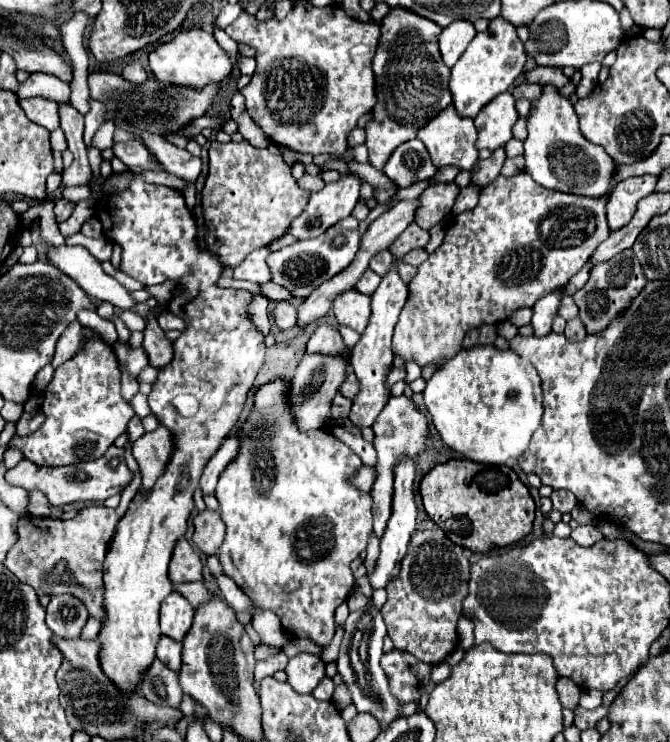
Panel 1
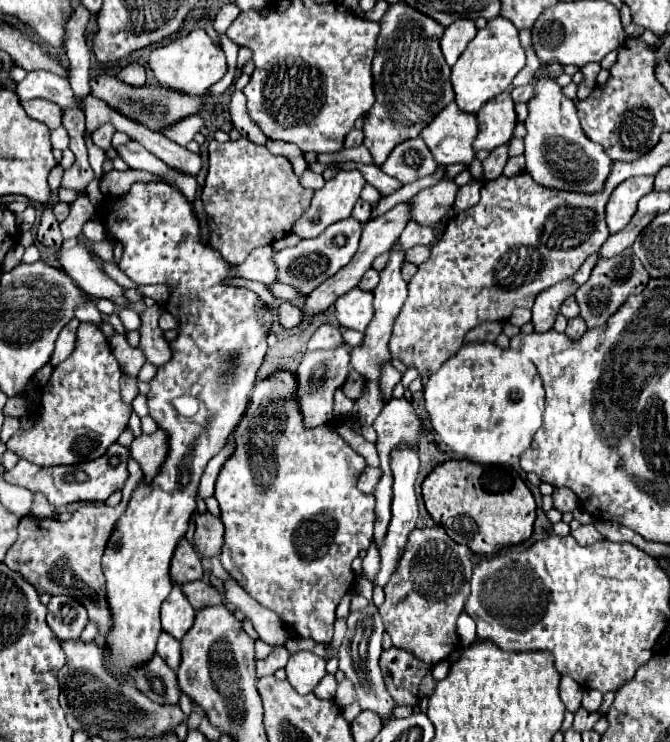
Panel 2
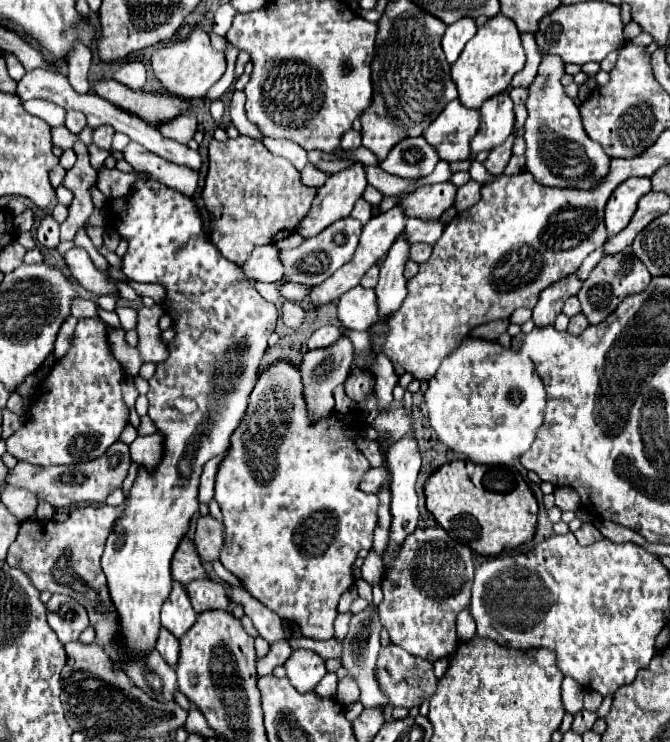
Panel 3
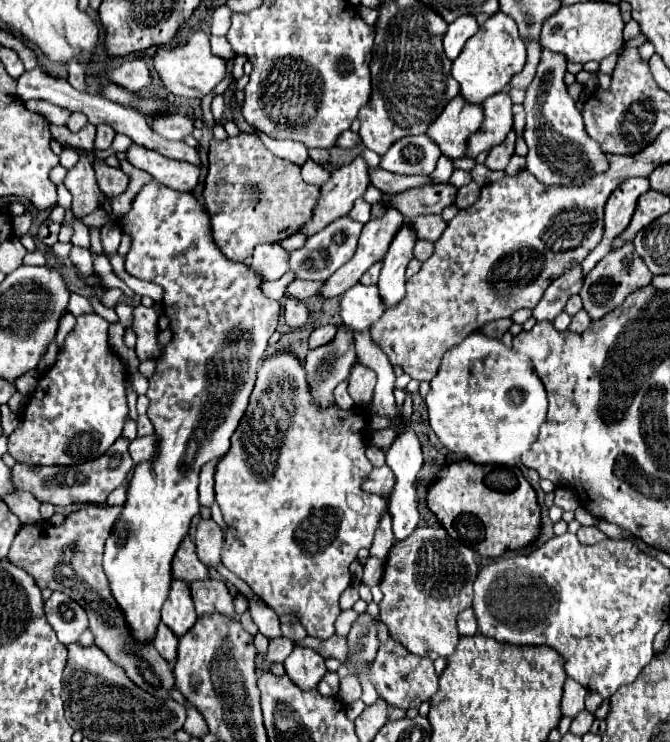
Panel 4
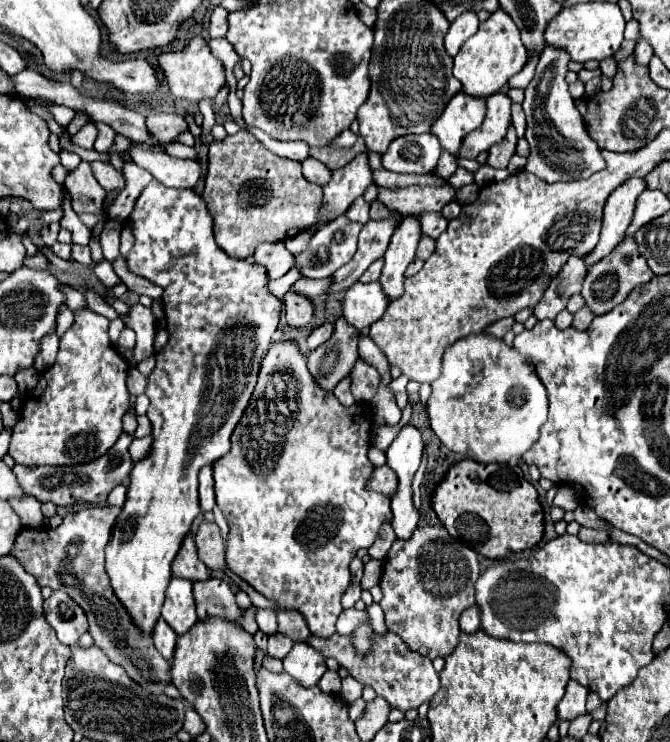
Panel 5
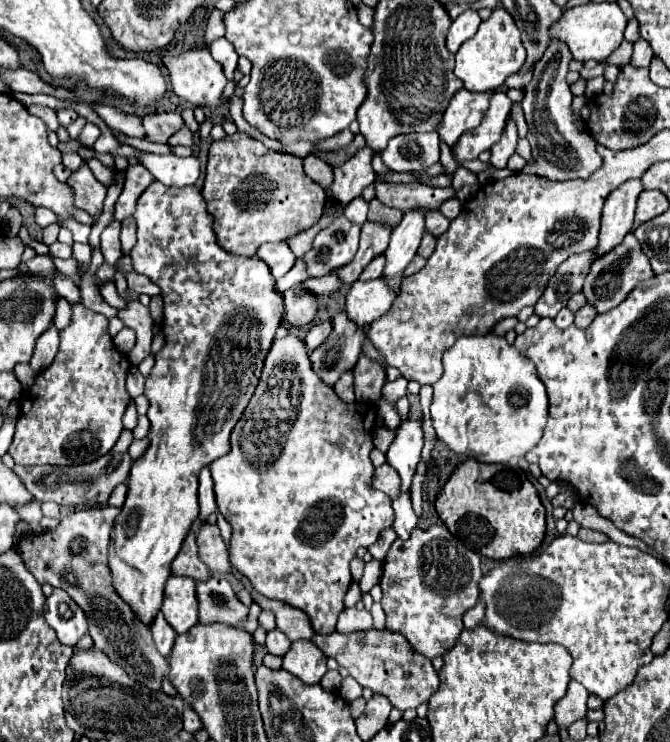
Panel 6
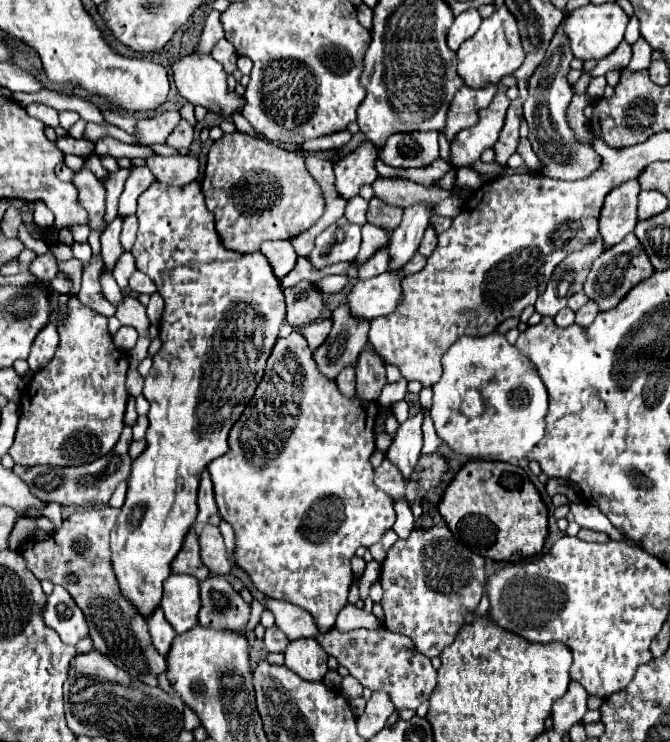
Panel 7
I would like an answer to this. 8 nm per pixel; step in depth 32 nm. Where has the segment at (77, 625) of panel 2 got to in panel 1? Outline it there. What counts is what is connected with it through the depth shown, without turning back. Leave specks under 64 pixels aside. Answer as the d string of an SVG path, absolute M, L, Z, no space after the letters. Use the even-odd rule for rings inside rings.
M52 596L46 606L46 624L58 638L78 638L86 624L86 608L76 596Z

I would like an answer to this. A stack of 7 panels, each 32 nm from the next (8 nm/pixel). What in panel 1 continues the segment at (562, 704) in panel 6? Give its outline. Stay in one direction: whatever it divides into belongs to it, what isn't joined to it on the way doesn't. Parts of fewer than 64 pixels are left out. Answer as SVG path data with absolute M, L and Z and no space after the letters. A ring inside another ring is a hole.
M560 678L558 684L556 684L556 690L558 690L560 702L562 702L564 708L568 708L568 710L576 710L576 708L578 708L578 702L580 702L580 694L582 694L582 690L580 690L572 680Z

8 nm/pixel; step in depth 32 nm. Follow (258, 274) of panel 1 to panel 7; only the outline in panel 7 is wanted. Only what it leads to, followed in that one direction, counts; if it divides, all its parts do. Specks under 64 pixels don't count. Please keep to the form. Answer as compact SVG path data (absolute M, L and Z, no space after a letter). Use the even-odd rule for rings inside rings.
M268 240L260 246L260 252L266 254L278 278L284 278L296 266L298 260L298 254L290 240Z

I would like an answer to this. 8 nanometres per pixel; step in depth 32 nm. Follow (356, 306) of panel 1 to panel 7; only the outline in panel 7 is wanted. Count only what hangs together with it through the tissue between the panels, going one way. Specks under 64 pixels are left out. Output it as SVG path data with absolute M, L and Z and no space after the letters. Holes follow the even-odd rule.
M400 268L374 276L372 280L358 280L348 294L348 306L352 316L372 320L392 314L396 310L396 304L400 304L400 300L404 298L402 278L404 272Z

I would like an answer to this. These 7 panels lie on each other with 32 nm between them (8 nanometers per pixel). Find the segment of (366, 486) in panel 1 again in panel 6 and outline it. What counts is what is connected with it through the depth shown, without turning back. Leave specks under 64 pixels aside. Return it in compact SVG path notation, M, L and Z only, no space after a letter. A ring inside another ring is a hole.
M384 462L382 466L378 466L378 468L374 470L372 486L374 486L376 490L386 492L392 500L394 500L396 496L400 496L400 476L398 476L398 472L396 472L388 462Z

